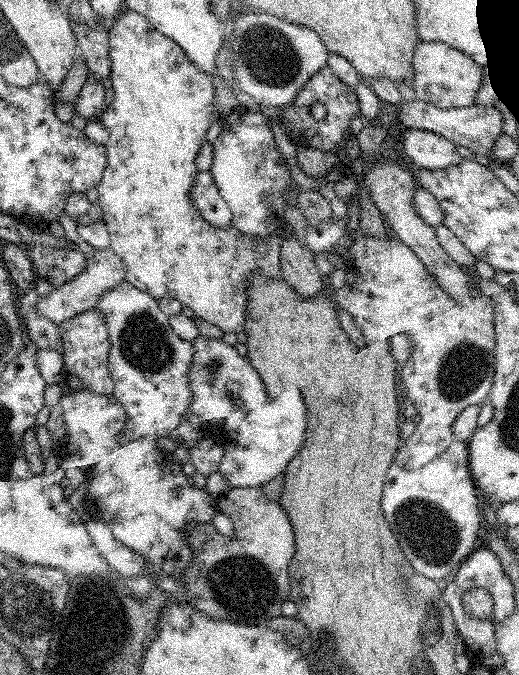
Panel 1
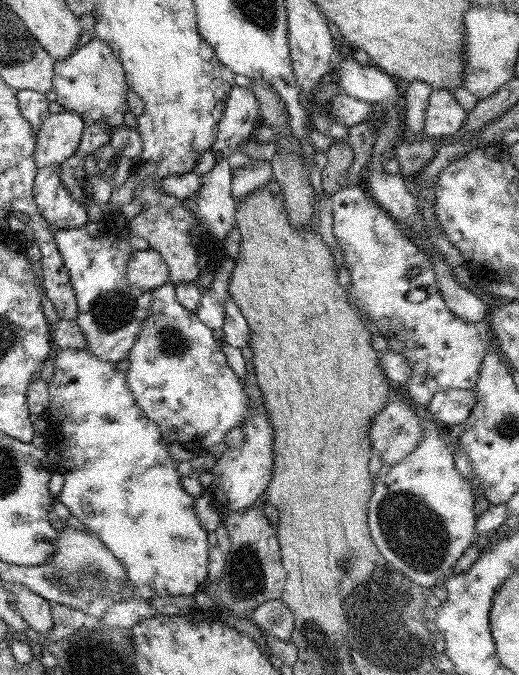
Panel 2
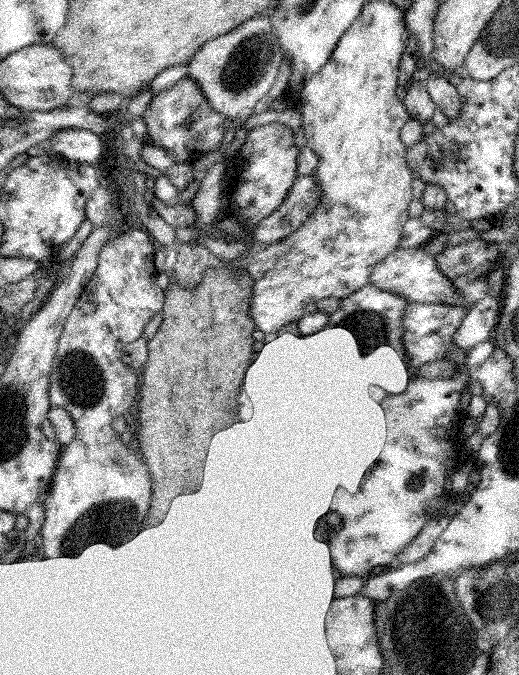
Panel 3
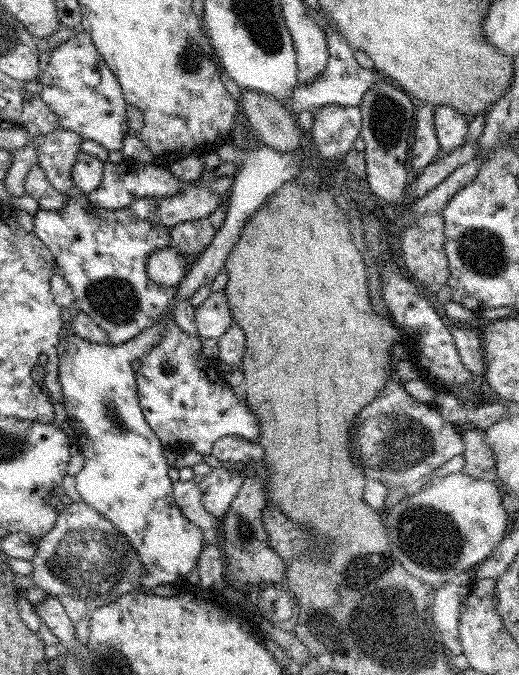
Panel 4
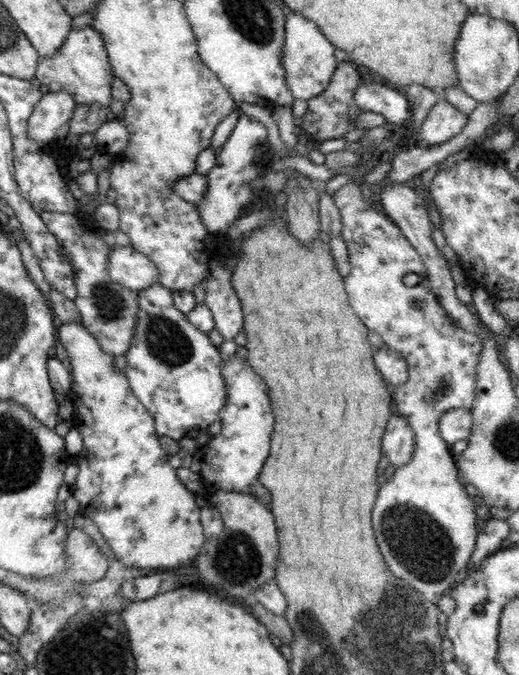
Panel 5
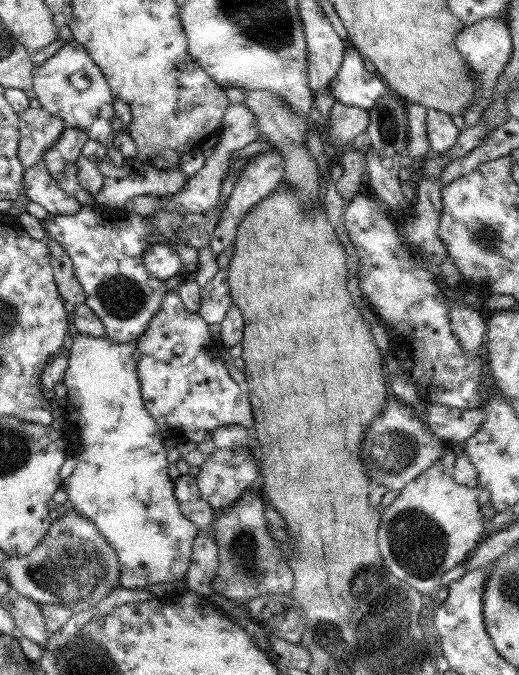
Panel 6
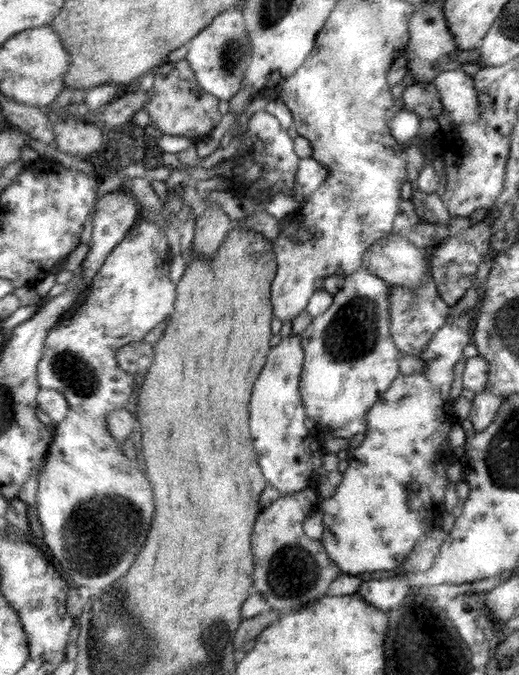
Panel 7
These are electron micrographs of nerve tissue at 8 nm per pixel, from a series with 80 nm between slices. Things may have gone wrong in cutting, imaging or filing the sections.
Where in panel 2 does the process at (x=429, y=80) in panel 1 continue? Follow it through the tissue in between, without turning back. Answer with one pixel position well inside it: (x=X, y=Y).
(x=493, y=38)

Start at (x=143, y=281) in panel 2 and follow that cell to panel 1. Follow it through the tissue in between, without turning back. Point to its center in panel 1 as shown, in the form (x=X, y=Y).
(x=105, y=269)

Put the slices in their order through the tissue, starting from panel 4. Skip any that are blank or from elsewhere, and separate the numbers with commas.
4, 6, 2, 5, 7, 3, 1

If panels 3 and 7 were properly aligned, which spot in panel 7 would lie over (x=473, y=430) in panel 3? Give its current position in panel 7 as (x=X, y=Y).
(x=461, y=435)

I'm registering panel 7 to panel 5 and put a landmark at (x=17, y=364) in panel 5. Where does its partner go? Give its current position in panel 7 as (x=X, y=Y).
(x=510, y=366)

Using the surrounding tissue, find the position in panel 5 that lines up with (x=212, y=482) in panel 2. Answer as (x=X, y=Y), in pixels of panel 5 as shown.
(x=204, y=469)

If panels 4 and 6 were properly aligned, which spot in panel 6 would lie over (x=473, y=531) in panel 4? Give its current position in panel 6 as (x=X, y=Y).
(x=456, y=535)

